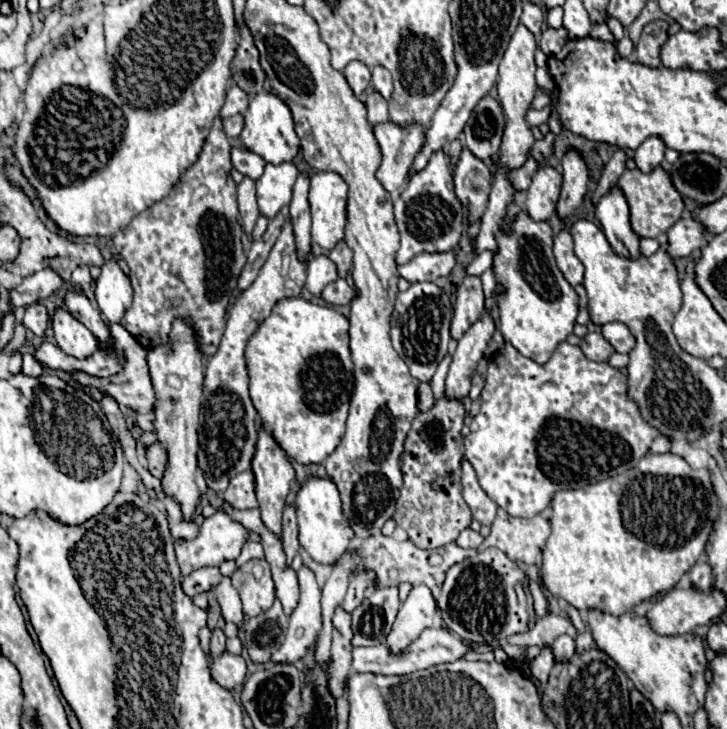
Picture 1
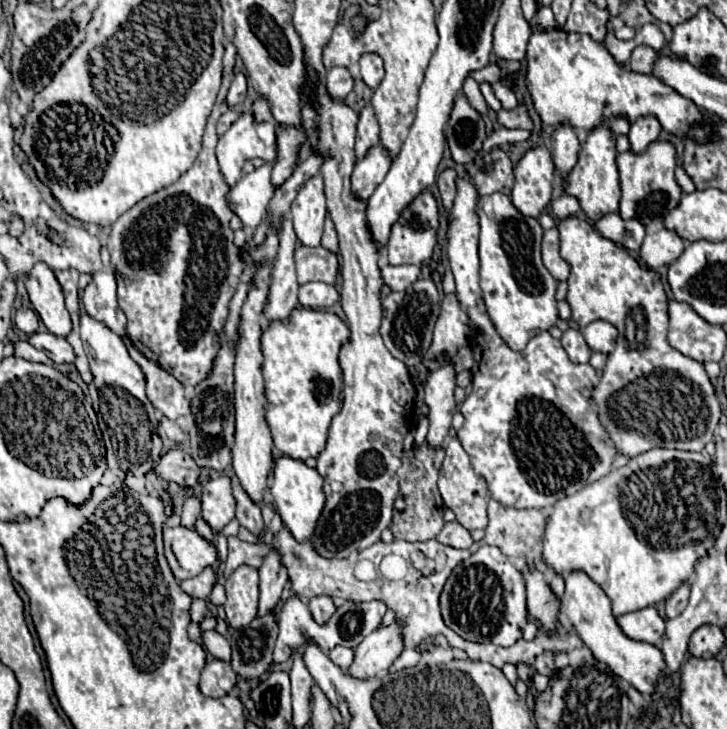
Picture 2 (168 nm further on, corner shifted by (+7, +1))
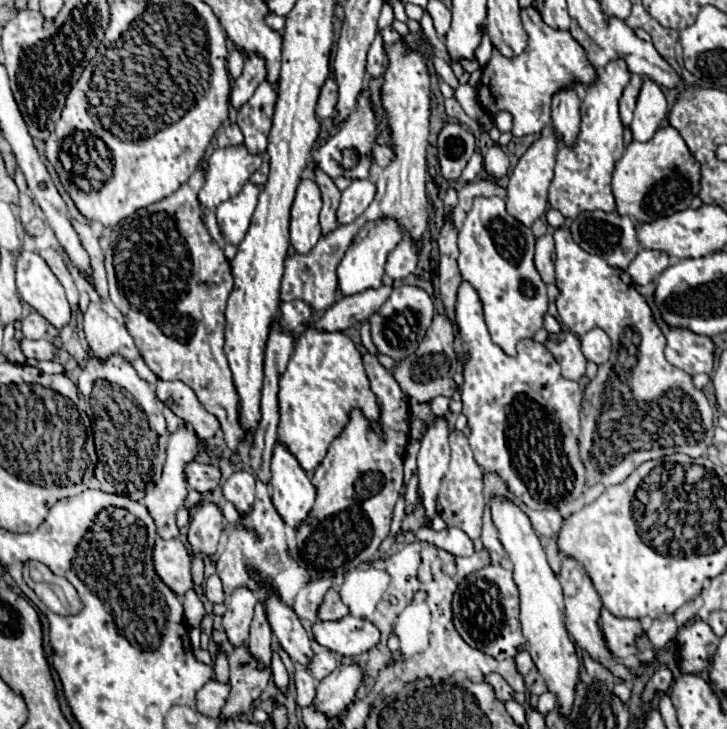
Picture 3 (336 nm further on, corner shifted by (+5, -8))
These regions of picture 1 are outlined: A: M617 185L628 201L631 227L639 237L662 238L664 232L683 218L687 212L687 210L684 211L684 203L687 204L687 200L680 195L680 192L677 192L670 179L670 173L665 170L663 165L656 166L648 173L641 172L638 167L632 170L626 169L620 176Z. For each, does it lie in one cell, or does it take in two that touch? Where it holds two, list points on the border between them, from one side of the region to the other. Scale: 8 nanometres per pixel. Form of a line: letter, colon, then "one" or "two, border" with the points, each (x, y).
A: one

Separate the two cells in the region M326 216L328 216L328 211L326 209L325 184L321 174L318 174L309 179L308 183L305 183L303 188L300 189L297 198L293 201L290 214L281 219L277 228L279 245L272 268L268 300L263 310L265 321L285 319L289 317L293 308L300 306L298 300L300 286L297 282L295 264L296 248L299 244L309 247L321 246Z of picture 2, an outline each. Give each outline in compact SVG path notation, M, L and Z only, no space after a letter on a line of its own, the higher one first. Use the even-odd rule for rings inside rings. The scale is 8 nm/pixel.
M321 174L309 179L300 189L289 216L293 220L299 244L309 247L321 246L324 223L328 216L325 184Z
M284 216L277 228L279 245L272 268L270 291L264 306L263 319L275 321L289 317L291 310L300 306L299 282L295 264L296 248L299 246L293 220Z

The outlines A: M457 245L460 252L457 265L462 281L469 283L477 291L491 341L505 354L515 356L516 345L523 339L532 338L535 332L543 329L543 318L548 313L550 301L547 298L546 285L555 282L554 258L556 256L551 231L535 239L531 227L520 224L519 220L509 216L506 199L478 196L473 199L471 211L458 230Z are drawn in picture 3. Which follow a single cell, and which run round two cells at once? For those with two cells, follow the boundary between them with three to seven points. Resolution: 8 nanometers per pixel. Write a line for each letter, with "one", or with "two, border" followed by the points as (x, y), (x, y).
A: two, border (536, 239), (533, 263), (536, 272), (545, 285)

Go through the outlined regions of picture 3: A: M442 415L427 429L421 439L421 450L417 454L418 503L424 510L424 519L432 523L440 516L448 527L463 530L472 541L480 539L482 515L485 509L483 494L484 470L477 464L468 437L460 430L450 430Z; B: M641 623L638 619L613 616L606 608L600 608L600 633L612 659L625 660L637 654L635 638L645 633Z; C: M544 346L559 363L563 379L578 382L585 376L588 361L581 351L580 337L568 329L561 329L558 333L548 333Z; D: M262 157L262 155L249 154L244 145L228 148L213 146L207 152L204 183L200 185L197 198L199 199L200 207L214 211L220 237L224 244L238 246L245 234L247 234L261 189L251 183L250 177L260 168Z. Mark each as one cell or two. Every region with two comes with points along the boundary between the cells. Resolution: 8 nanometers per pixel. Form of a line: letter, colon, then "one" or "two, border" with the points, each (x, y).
A: two, border (451, 430), (447, 436), (447, 470), (441, 478), (435, 501), (435, 511), (438, 514)
B: one
C: one
D: two, border (249, 180), (234, 196), (225, 199), (215, 211)

